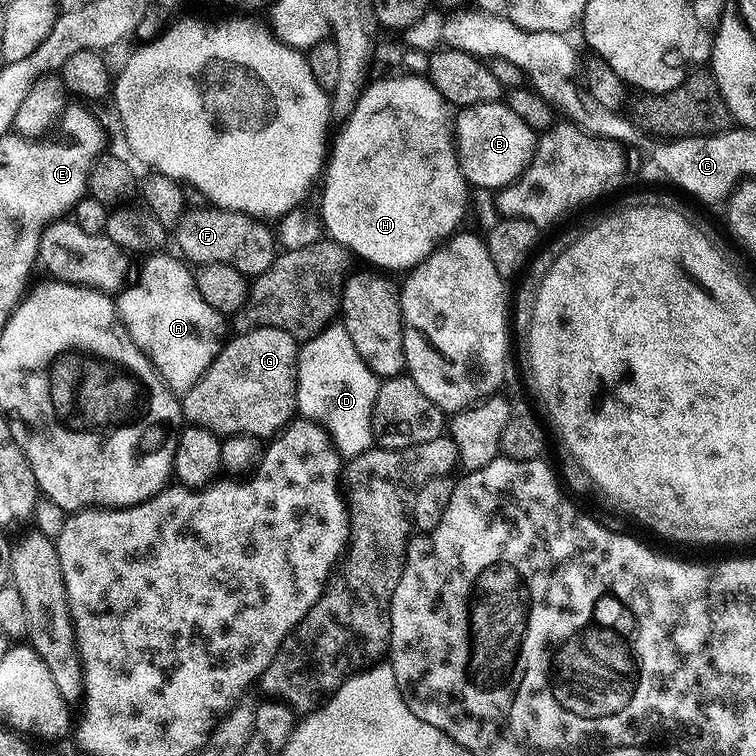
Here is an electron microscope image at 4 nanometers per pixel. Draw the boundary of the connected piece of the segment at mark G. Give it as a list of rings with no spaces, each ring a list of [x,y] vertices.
[[[252,328],[232,337],[210,362],[206,374],[182,396],[182,416],[189,425],[210,430],[218,437],[259,436],[271,438],[293,419],[296,412],[296,358],[298,342],[286,330]]]

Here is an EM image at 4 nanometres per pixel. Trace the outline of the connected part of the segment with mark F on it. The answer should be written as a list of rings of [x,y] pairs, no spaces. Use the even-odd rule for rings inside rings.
[[[215,206],[193,208],[185,213],[183,222],[176,229],[174,244],[176,240],[177,246],[180,247],[178,249],[179,255],[193,265],[222,262],[234,266],[234,270],[238,270],[246,277],[255,278],[268,271],[268,267],[274,263],[278,255],[277,237],[274,235],[273,229],[271,232],[268,228],[271,227],[265,221],[255,216],[247,216],[245,212],[231,212],[228,208],[217,208]]]

